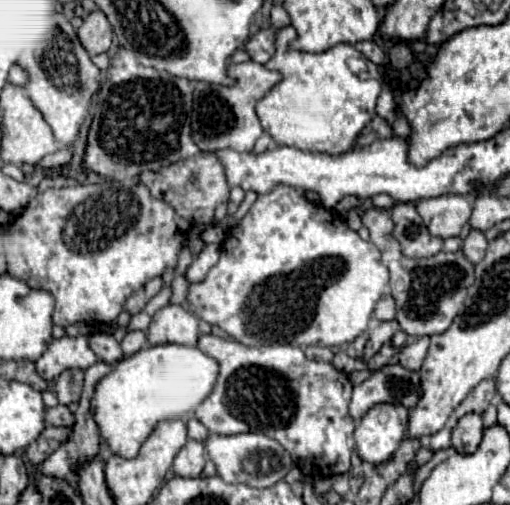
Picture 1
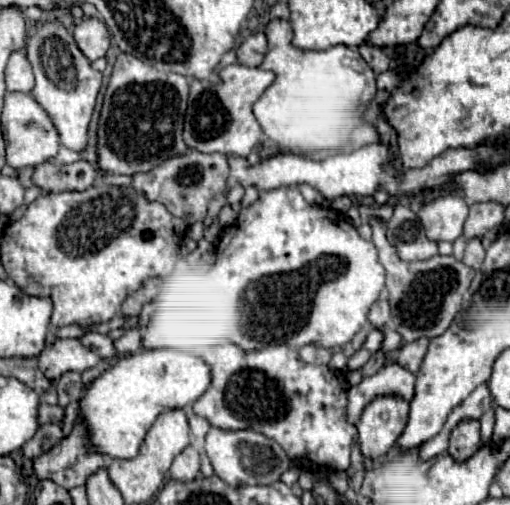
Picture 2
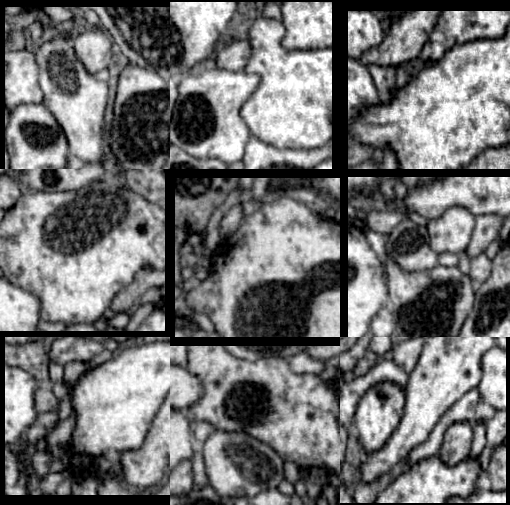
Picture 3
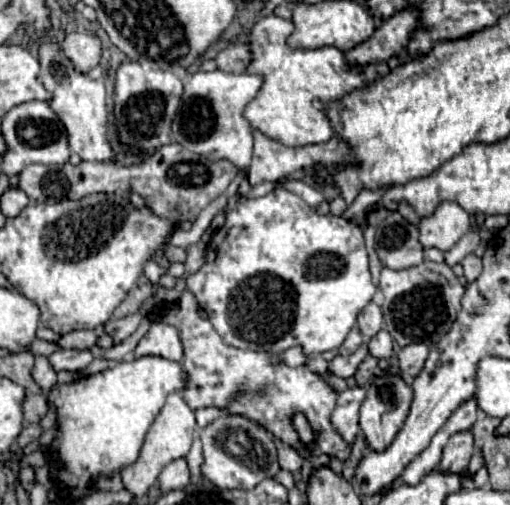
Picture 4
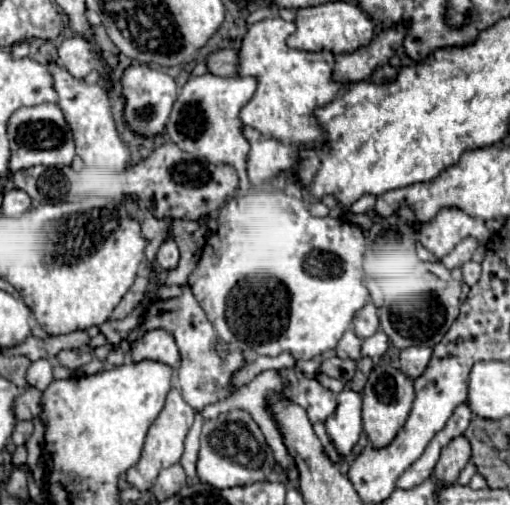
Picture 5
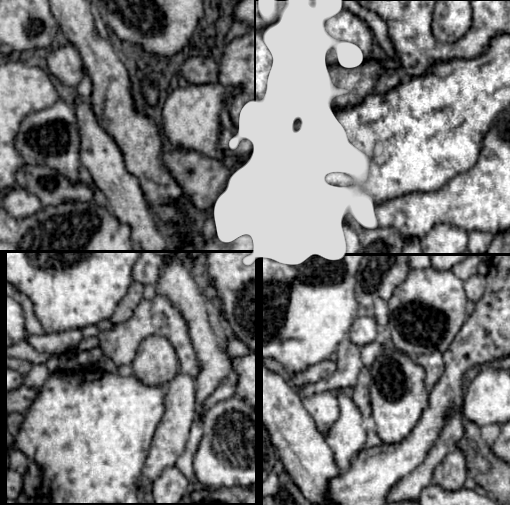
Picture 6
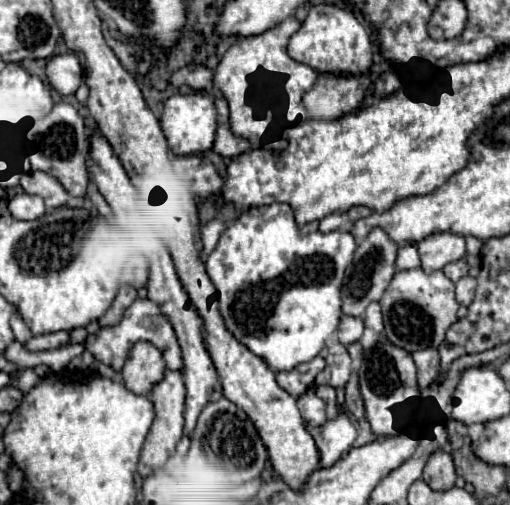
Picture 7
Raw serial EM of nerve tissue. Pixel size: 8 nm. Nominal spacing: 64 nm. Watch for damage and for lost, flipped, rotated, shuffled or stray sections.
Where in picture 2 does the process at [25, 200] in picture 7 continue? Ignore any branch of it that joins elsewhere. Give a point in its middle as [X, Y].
[9, 192]

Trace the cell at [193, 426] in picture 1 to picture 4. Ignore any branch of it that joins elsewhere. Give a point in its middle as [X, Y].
[204, 417]

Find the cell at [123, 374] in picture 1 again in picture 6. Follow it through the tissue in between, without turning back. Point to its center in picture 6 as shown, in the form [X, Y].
[90, 430]

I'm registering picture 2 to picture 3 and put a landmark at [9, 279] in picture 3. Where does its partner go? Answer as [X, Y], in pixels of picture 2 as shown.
[14, 286]

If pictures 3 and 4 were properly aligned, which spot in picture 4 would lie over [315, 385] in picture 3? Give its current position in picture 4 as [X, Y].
[316, 376]

